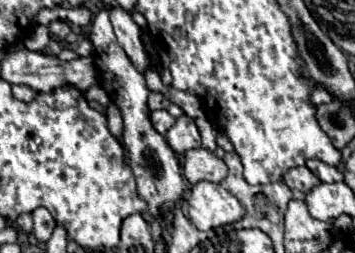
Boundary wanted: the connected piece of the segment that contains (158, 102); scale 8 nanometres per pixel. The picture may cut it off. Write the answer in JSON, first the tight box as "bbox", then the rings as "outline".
{"bbox":[147,92,169,112],"outline":[[[151,92],[149,94],[149,100],[147,100],[147,106],[149,106],[149,110],[153,112],[153,110],[161,110],[161,108],[169,108],[169,100],[163,96],[163,94],[159,94],[159,92]]]}

